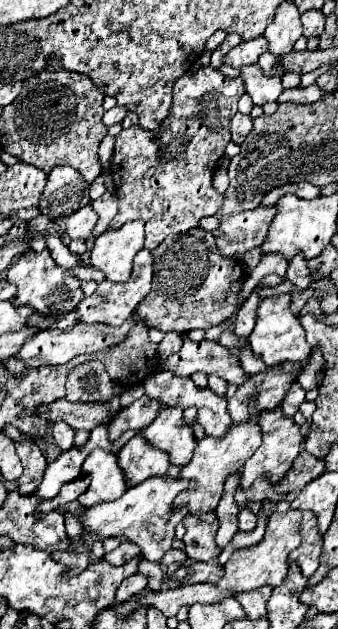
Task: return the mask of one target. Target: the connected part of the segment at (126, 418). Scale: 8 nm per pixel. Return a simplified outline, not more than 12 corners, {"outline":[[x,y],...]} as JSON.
{"outline":[[142,395],[118,411],[110,423],[110,439],[122,431],[148,427],[162,407]]}

